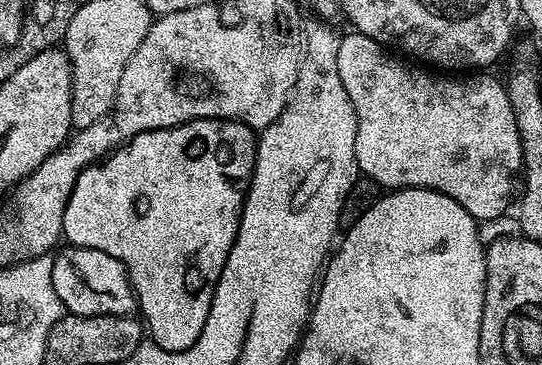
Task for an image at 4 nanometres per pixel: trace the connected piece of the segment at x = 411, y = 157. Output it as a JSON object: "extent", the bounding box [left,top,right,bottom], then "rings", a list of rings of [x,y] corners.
{"extent":[336,33,524,223],"rings":[[[349,33],[339,37],[340,52],[336,52],[336,66],[358,121],[354,141],[357,169],[387,191],[421,188],[440,192],[456,200],[456,204],[460,204],[464,212],[471,214],[479,223],[505,215],[511,209],[514,181],[517,178],[519,181],[524,170],[522,141],[516,112],[512,112],[509,89],[503,83],[501,86],[490,72],[466,72],[461,76],[431,72],[395,56],[368,36]]]}

